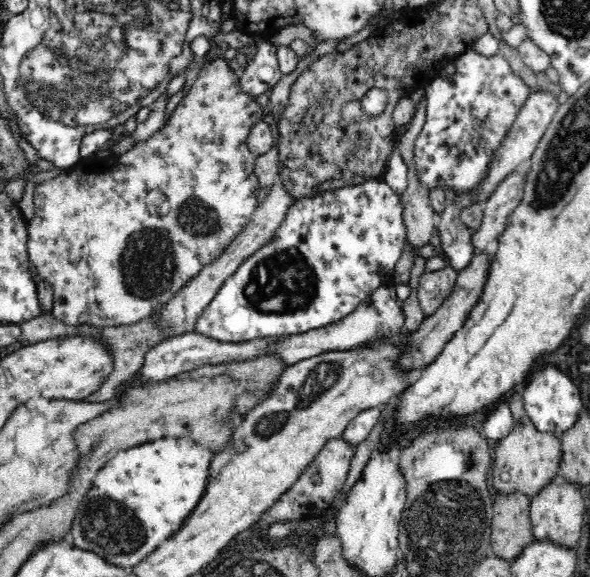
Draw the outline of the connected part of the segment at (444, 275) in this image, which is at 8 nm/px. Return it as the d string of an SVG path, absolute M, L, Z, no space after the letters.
M452 267L423 272L416 287L416 299L423 317L432 315L452 293L458 271Z

